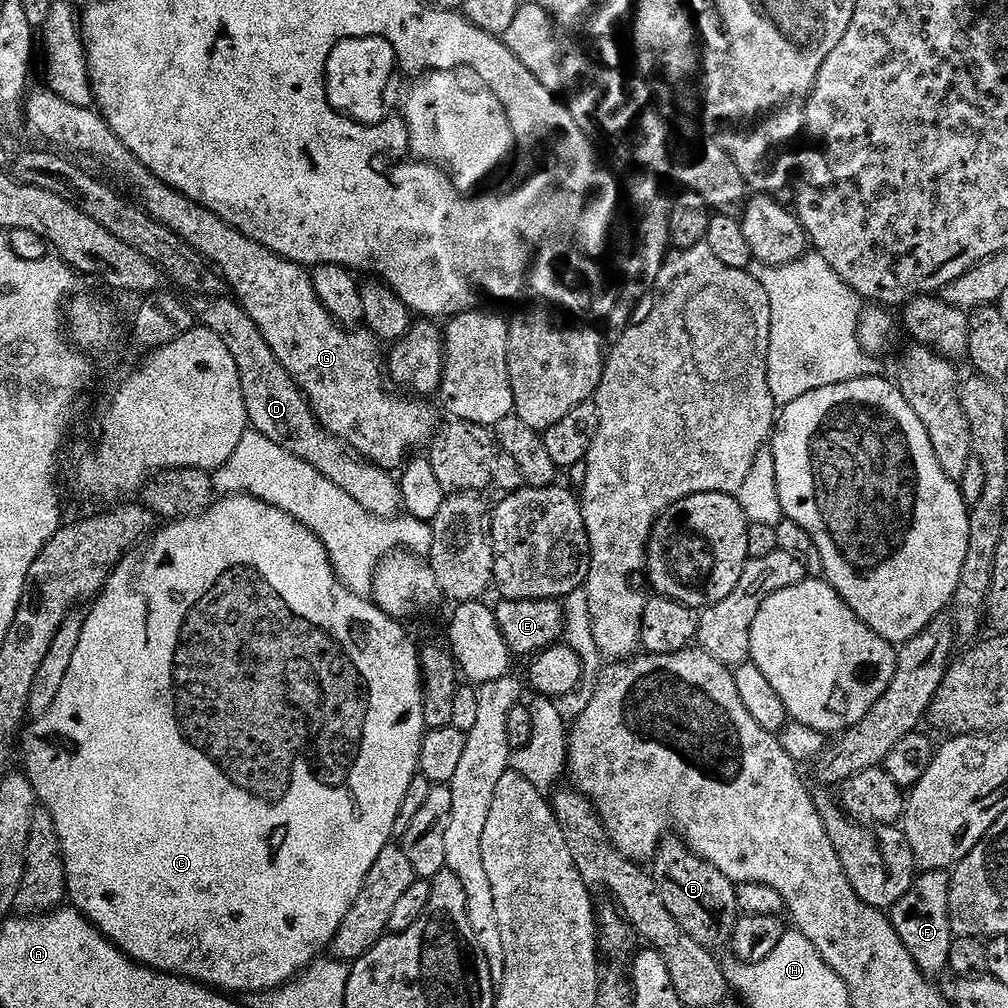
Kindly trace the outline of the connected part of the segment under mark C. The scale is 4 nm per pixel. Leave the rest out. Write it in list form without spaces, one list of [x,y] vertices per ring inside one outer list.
[[[236,496],[236,497],[225,497],[225,498],[220,498],[220,501],[218,501],[218,502],[217,502],[217,504],[216,504],[216,501],[215,501],[215,503],[213,503],[213,504],[212,504],[212,505],[211,505],[211,507],[209,507],[209,509],[208,509],[208,511],[207,511],[207,512],[204,512],[204,513],[203,513],[203,514],[202,514],[202,515],[201,515],[201,516],[193,516],[193,517],[192,517],[192,519],[190,519],[190,520],[174,520],[174,521],[171,521],[171,522],[168,522],[168,523],[165,523],[165,524],[164,524],[164,525],[163,525],[163,527],[161,527],[161,528],[160,528],[160,529],[159,529],[159,531],[157,531],[157,532],[156,532],[156,533],[155,533],[155,535],[153,535],[153,536],[152,536],[152,537],[151,537],[151,539],[149,539],[149,540],[148,540],[148,541],[147,541],[147,542],[144,542],[144,543],[141,543],[141,544],[140,544],[140,545],[139,545],[139,547],[137,547],[137,548],[136,548],[136,549],[135,549],[135,550],[133,550],[133,551],[131,551],[131,552],[129,552],[129,553],[128,553],[128,555],[127,555],[127,556],[125,556],[125,557],[124,557],[124,560],[123,560],[123,562],[122,562],[122,563],[120,563],[120,565],[118,565],[118,566],[117,566],[117,567],[116,567],[116,569],[115,569],[115,570],[114,570],[114,574],[113,574],[113,575],[112,575],[112,576],[111,576],[111,577],[110,577],[110,579],[108,579],[108,585],[107,585],[107,586],[105,586],[105,587],[104,587],[104,591],[103,591],[103,592],[101,592],[101,593],[100,593],[100,595],[99,595],[99,597],[98,597],[98,599],[97,599],[97,600],[96,600],[96,601],[95,601],[95,603],[93,603],[93,604],[92,604],[92,605],[91,605],[91,608],[92,608],[92,613],[90,613],[90,614],[89,614],[89,613],[87,613],[87,615],[85,615],[85,616],[84,616],[84,629],[83,629],[83,630],[82,630],[82,638],[81,638],[81,639],[80,639],[80,641],[79,641],[79,642],[78,642],[78,650],[74,650],[74,658],[73,658],[73,659],[72,659],[72,661],[71,661],[71,662],[70,662],[70,674],[66,674],[66,682],[62,682],[62,690],[61,690],[61,691],[60,691],[60,693],[59,693],[59,694],[58,694],[58,698],[57,698],[57,699],[56,699],[56,701],[55,701],[55,702],[54,702],[54,706],[53,706],[53,707],[52,707],[52,709],[50,709],[50,711],[49,711],[49,712],[47,712],[47,713],[46,713],[46,715],[45,715],[45,716],[43,716],[43,718],[40,718],[40,719],[37,719],[37,720],[36,720],[36,721],[35,721],[35,723],[36,723],[36,725],[34,725],[34,726],[33,726],[33,728],[32,728],[32,732],[31,732],[31,728],[30,728],[30,730],[28,730],[28,731],[25,731],[25,732],[24,732],[24,733],[23,733],[23,736],[22,736],[22,748],[23,748],[23,744],[24,744],[24,765],[22,765],[22,768],[23,768],[23,771],[24,771],[24,772],[25,772],[25,773],[26,773],[26,775],[28,775],[28,777],[29,777],[29,778],[30,778],[30,782],[31,782],[31,783],[32,783],[32,785],[33,785],[33,786],[34,786],[34,790],[35,790],[35,791],[36,791],[36,798],[37,798],[37,801],[39,801],[39,803],[40,803],[40,804],[41,804],[41,805],[43,805],[43,807],[44,807],[44,808],[45,808],[45,809],[46,809],[46,810],[47,810],[47,811],[48,811],[48,812],[49,812],[49,813],[50,813],[50,814],[51,814],[51,816],[52,816],[52,821],[53,821],[53,822],[54,822],[54,824],[55,824],[55,826],[56,826],[56,829],[57,829],[57,830],[58,830],[58,834],[59,834],[59,835],[60,835],[60,838],[61,838],[61,841],[62,841],[62,843],[63,843],[63,845],[64,845],[64,851],[65,851],[65,853],[66,853],[66,860],[67,860],[67,863],[68,863],[68,864],[69,864],[69,865],[72,865],[72,864],[77,864],[77,868],[74,868],[74,866],[73,866],[73,865],[72,865],[72,867],[69,867],[69,868],[68,868],[68,891],[69,891],[69,893],[70,893],[70,900],[71,900],[71,903],[73,903],[73,902],[74,902],[74,903],[76,903],[76,904],[73,904],[73,905],[75,905],[75,907],[76,907],[76,908],[77,908],[77,909],[79,909],[79,911],[81,911],[81,912],[83,912],[83,914],[84,914],[84,916],[85,916],[85,918],[87,918],[87,920],[89,920],[89,921],[90,921],[90,922],[91,922],[91,923],[92,923],[92,925],[94,925],[94,927],[95,927],[95,928],[98,928],[98,929],[100,929],[100,932],[101,932],[101,934],[103,934],[103,936],[106,936],[106,937],[108,937],[108,939],[109,939],[109,940],[111,940],[111,941],[112,941],[112,943],[113,943],[113,944],[115,944],[115,945],[116,945],[116,947],[117,947],[117,948],[119,948],[119,949],[120,949],[120,951],[122,951],[122,952],[124,952],[124,953],[125,953],[125,954],[126,954],[126,955],[127,955],[127,956],[128,956],[128,957],[130,957],[130,958],[131,958],[131,960],[134,960],[134,961],[136,961],[136,963],[137,963],[137,964],[143,964],[143,965],[144,965],[144,967],[146,967],[146,968],[153,968],[153,969],[154,969],[154,970],[155,970],[155,971],[156,971],[156,972],[167,972],[167,973],[169,973],[169,974],[171,974],[171,975],[174,975],[174,976],[179,976],[179,977],[181,977],[181,978],[183,978],[183,979],[185,979],[185,980],[191,980],[191,981],[193,981],[193,982],[195,982],[195,983],[197,983],[197,984],[202,984],[202,985],[205,985],[205,986],[207,986],[207,987],[209,987],[209,988],[211,988],[211,989],[213,989],[213,990],[219,990],[219,991],[220,991],[220,992],[221,992],[221,993],[224,993],[224,994],[236,994],[236,993],[232,993],[232,992],[246,992],[246,993],[245,993],[245,994],[253,994],[253,993],[262,993],[262,992],[270,992],[270,991],[271,991],[271,990],[273,990],[273,989],[275,989],[275,988],[283,988],[283,987],[284,987],[284,986],[285,986],[285,985],[287,985],[287,984],[288,984],[288,983],[289,983],[289,982],[292,982],[292,981],[295,981],[295,980],[296,980],[296,979],[297,979],[297,977],[299,977],[299,976],[300,976],[300,975],[301,975],[301,973],[303,973],[303,972],[304,972],[304,971],[305,971],[305,969],[307,969],[307,968],[308,968],[308,967],[309,967],[309,965],[311,965],[311,964],[313,964],[313,963],[315,963],[315,962],[316,962],[316,961],[317,961],[317,959],[318,959],[318,958],[320,958],[320,957],[323,957],[323,956],[324,956],[324,955],[325,955],[325,953],[327,953],[327,952],[328,952],[328,951],[329,951],[329,949],[331,949],[331,947],[332,947],[332,942],[333,942],[333,940],[335,940],[335,938],[336,938],[336,935],[337,935],[337,934],[338,934],[338,932],[339,932],[339,930],[340,930],[340,927],[341,927],[341,926],[342,926],[342,922],[343,922],[343,921],[344,921],[344,920],[345,920],[345,919],[346,919],[346,917],[348,917],[348,911],[350,911],[350,910],[351,910],[351,908],[352,908],[352,907],[353,907],[353,906],[354,906],[354,902],[355,902],[355,901],[356,901],[356,900],[357,900],[357,898],[358,898],[358,897],[359,897],[359,896],[360,896],[360,892],[361,892],[361,890],[363,890],[363,888],[364,888],[364,883],[365,883],[365,882],[366,882],[366,878],[367,878],[367,877],[368,877],[368,875],[369,875],[369,874],[370,874],[370,870],[371,870],[371,869],[372,869],[372,867],[373,867],[373,866],[374,866],[374,862],[378,862],[378,854],[382,854],[382,850],[383,850],[383,849],[384,849],[384,848],[385,848],[385,847],[386,847],[386,845],[388,845],[388,844],[389,844],[389,843],[390,843],[390,841],[391,841],[391,840],[392,840],[392,839],[393,839],[393,836],[394,836],[394,822],[395,822],[395,821],[396,821],[396,819],[397,819],[397,818],[398,818],[398,810],[399,810],[399,809],[400,809],[400,807],[401,807],[401,806],[402,806],[402,802],[403,802],[403,801],[404,801],[404,799],[405,799],[405,798],[406,798],[406,790],[410,790],[410,782],[411,782],[411,781],[412,781],[412,779],[413,779],[413,778],[415,778],[415,776],[417,776],[417,775],[418,775],[418,769],[419,769],[419,767],[420,767],[420,751],[421,751],[421,750],[422,750],[422,742],[423,742],[423,741],[424,741],[424,734],[425,734],[425,731],[426,731],[426,725],[425,725],[425,722],[424,722],[424,682],[423,682],[423,680],[422,680],[422,679],[421,679],[421,673],[420,673],[420,672],[419,672],[419,671],[418,671],[418,663],[419,663],[419,660],[420,660],[420,652],[419,652],[419,651],[417,651],[417,649],[416,649],[416,648],[415,648],[415,650],[414,650],[414,649],[412,649],[412,648],[408,648],[408,636],[407,636],[407,634],[406,634],[406,633],[404,633],[404,628],[403,628],[403,626],[405,626],[405,625],[404,625],[404,624],[403,624],[403,623],[401,623],[401,621],[400,621],[400,620],[399,620],[399,619],[392,619],[392,618],[391,618],[391,617],[389,617],[389,616],[388,616],[388,615],[387,615],[387,614],[386,614],[386,613],[384,613],[384,612],[383,612],[383,611],[381,611],[381,609],[380,609],[380,608],[379,608],[379,607],[377,607],[377,606],[376,606],[376,604],[375,604],[375,603],[373,603],[373,601],[372,601],[372,600],[371,600],[371,599],[368,599],[368,598],[365,598],[365,597],[362,597],[362,596],[359,596],[359,595],[358,595],[358,594],[354,594],[354,593],[353,593],[353,592],[351,592],[351,590],[349,590],[349,589],[348,589],[348,588],[345,588],[345,587],[344,587],[344,585],[343,585],[343,584],[341,584],[341,583],[340,583],[340,579],[339,579],[339,578],[337,578],[337,577],[336,577],[336,572],[335,572],[335,571],[334,571],[334,570],[333,570],[333,569],[332,569],[332,563],[331,563],[331,562],[330,562],[330,558],[329,558],[329,557],[328,557],[328,555],[327,555],[327,554],[326,554],[326,546],[322,546],[322,542],[321,542],[321,541],[320,541],[320,539],[318,539],[318,537],[317,537],[317,536],[316,536],[316,535],[314,535],[314,533],[312,533],[312,532],[311,532],[311,530],[310,530],[310,529],[309,529],[309,528],[307,528],[307,527],[306,527],[306,526],[302,526],[302,522],[298,522],[298,521],[297,521],[297,520],[296,520],[296,519],[294,519],[294,517],[293,517],[293,516],[290,516],[290,515],[288,515],[288,514],[286,514],[286,513],[285,513],[285,512],[283,512],[283,511],[282,511],[282,510],[278,510],[278,509],[277,509],[277,508],[275,508],[275,507],[274,507],[274,506],[270,506],[270,505],[269,505],[269,504],[267,504],[267,503],[266,503],[266,502],[262,502],[262,501],[261,501],[261,500],[256,500],[256,499],[255,499],[255,498],[254,498],[254,497],[253,497],[253,496]]]

